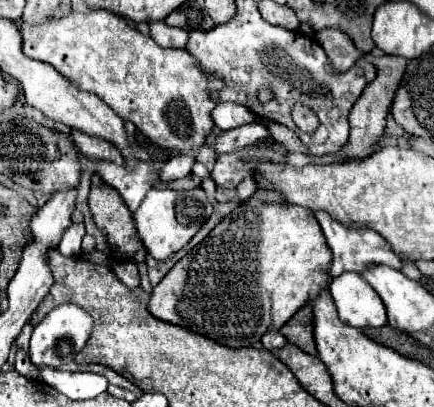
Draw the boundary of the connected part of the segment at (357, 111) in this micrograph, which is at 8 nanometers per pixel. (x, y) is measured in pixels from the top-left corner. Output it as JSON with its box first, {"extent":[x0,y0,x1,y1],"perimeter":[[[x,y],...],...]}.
{"extent":[340,54,406,160],"perimeter":[[[368,54],[366,60],[376,66],[376,78],[366,86],[366,90],[356,100],[356,104],[354,104],[354,108],[350,112],[350,140],[340,150],[340,154],[350,158],[350,160],[366,158],[370,154],[370,148],[376,142],[376,138],[382,136],[384,126],[386,126],[386,116],[388,116],[390,106],[392,106],[394,92],[398,88],[398,82],[400,82],[404,70],[406,70],[406,60],[400,58],[400,56],[380,56],[380,58],[376,58],[376,56]]]}

